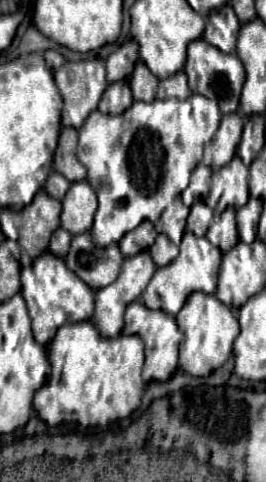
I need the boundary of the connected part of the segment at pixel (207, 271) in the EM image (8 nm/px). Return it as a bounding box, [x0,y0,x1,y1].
[142,231,222,315]

